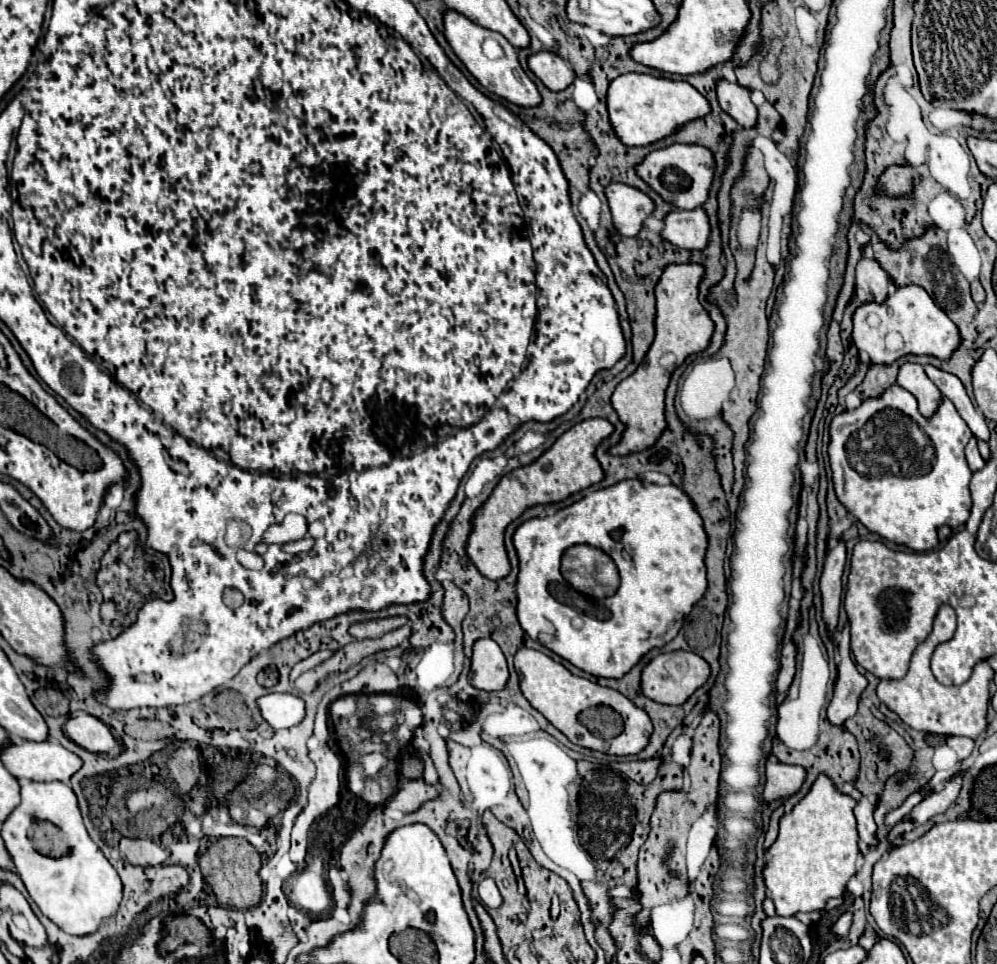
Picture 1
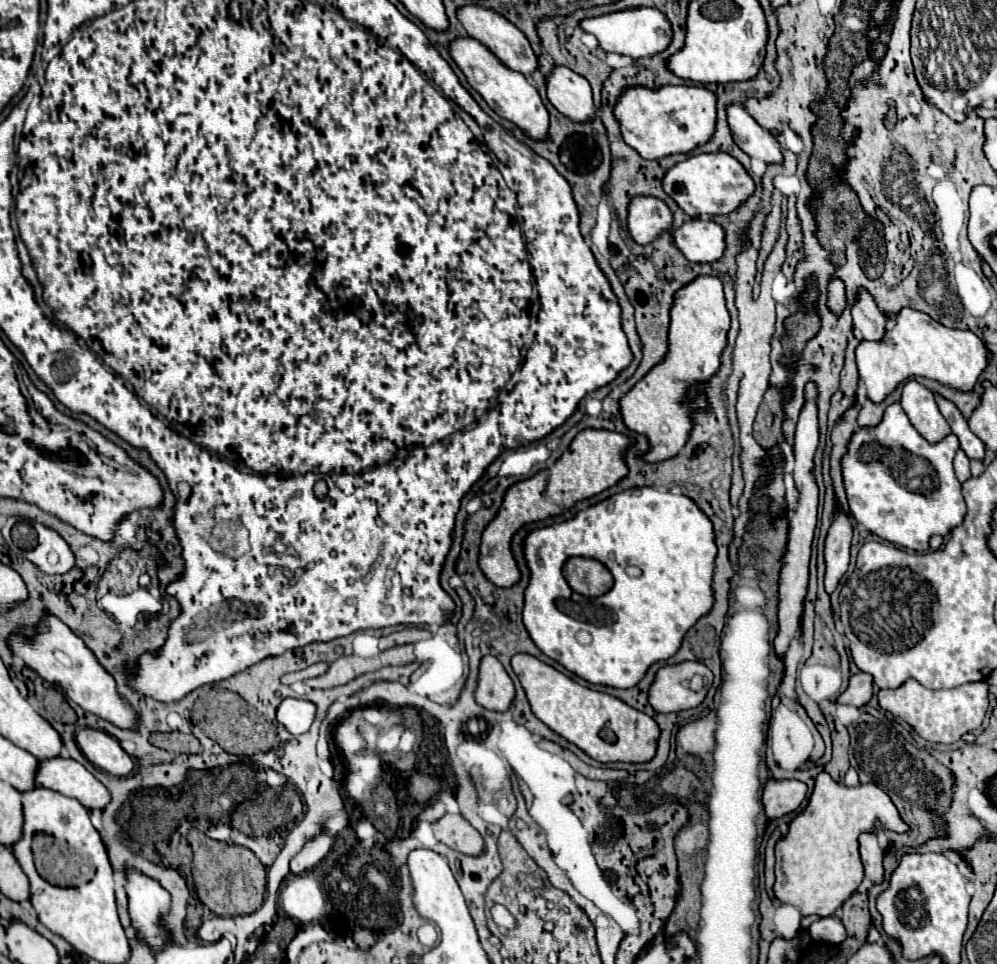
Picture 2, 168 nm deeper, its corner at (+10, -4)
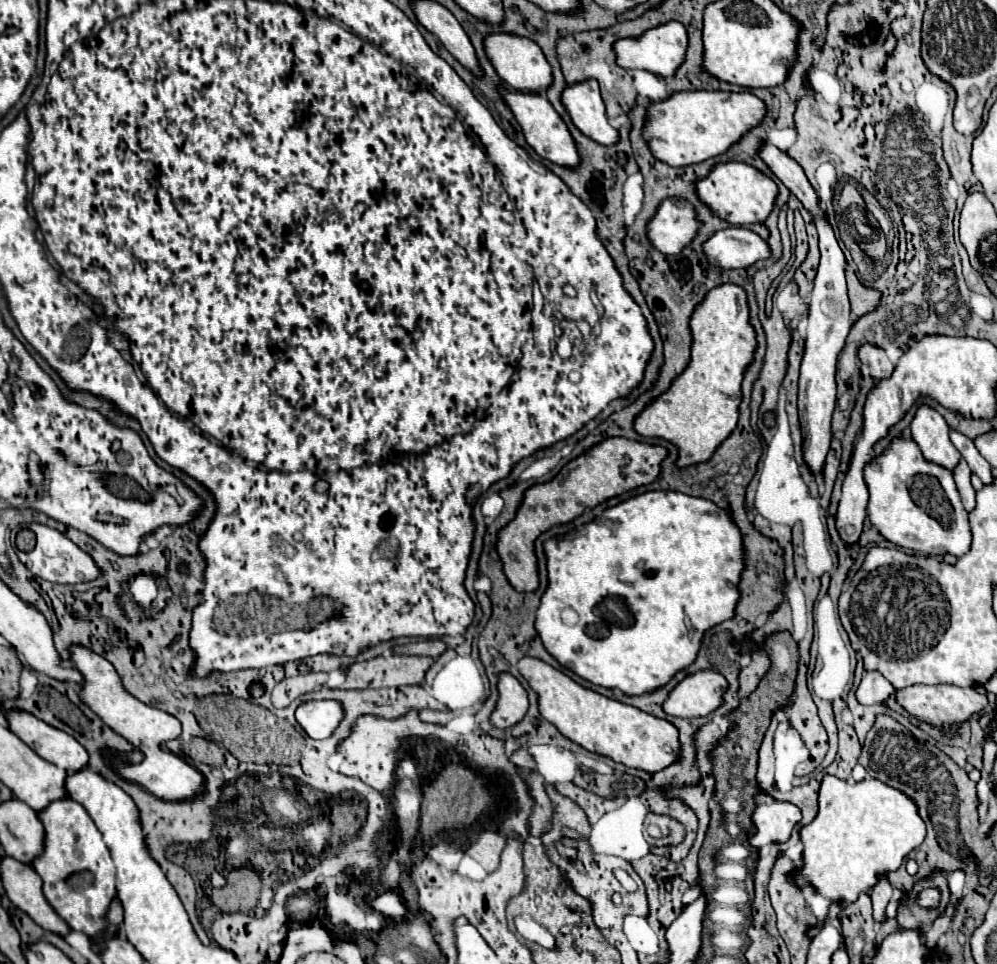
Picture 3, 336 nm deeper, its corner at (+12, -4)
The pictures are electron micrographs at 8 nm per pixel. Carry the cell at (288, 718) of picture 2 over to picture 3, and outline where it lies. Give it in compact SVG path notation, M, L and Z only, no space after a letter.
M339 700L305 702L295 712L301 728L315 740L329 738L343 720L343 706Z

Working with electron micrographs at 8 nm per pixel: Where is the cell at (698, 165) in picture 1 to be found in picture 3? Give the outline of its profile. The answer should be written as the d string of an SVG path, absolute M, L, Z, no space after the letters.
M725 162L717 164L707 178L697 182L697 192L705 204L711 206L711 210L727 220L731 226L747 226L747 224L757 224L765 222L769 214L773 212L775 200L779 196L777 184L759 172L757 168L745 164L745 162Z

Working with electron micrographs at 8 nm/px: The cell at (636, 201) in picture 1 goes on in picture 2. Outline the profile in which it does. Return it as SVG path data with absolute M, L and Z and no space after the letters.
M633 196L627 206L627 232L637 244L649 244L671 226L673 214L653 196Z

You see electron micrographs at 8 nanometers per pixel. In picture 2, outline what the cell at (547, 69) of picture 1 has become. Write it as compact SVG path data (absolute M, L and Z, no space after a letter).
M555 66L545 78L549 102L567 118L587 122L593 118L591 86L585 78L565 66Z

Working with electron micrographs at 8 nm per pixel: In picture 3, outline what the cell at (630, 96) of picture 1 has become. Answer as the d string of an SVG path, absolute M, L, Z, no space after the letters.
M675 92L669 100L649 106L649 120L643 136L655 158L669 166L689 166L725 154L751 128L759 126L767 106L751 92Z

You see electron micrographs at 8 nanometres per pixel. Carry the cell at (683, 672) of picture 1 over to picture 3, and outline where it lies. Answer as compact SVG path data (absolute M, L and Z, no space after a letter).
M703 670L685 678L667 698L663 710L669 716L699 718L709 716L723 704L723 694L729 682L719 672Z

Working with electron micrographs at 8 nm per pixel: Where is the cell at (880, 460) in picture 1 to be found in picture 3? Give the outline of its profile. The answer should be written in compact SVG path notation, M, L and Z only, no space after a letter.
M895 438L879 458L867 464L865 482L869 488L869 520L895 546L927 556L953 554L955 558L971 550L969 518L953 474L941 466L931 466L913 440Z

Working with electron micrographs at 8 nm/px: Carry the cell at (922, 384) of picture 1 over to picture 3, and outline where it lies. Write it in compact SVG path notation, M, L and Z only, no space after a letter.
M919 406L911 432L927 462L943 466L951 472L957 468L961 454L951 444L949 426L939 412L935 412L931 406Z

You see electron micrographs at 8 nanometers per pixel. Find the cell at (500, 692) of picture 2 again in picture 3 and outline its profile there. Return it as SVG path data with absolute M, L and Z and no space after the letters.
M499 674L499 702L491 714L491 722L497 728L511 728L527 714L527 692L521 682L511 674Z

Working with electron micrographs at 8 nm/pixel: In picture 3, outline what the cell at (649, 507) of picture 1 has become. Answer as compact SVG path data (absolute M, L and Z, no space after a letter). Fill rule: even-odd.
M645 492L645 494L633 496L633 498L617 504L613 508L607 508L603 518L585 524L585 534L573 532L567 538L573 538L573 540L563 540L563 536L557 536L557 538L551 538L543 544L545 554L547 554L549 586L547 586L543 598L541 598L535 628L539 630L539 636L543 638L547 652L551 656L555 656L561 666L565 666L567 670L575 672L577 676L589 680L591 684L605 686L605 688L617 688L627 696L641 696L641 694L655 692L657 688L663 688L665 684L669 684L671 678L677 672L689 668L695 662L697 652L701 648L701 640L703 640L703 636L709 628L713 628L713 626L717 626L717 624L735 616L735 608L737 608L737 602L741 598L741 590L739 590L737 584L739 584L741 574L745 570L743 538L741 538L739 526L731 518L731 514L727 510L719 508L717 504L713 504L711 500L687 496L687 494L681 494L681 492ZM567 608L577 612L575 624L567 624L561 618L561 614Z

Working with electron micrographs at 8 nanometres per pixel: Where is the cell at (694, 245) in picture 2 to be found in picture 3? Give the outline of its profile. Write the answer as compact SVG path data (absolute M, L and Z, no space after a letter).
M725 228L713 234L703 250L711 264L719 268L749 268L771 256L769 244L749 228Z

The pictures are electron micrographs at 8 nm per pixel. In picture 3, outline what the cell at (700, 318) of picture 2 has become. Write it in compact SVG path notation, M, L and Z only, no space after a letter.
M723 284L711 290L691 316L691 334L695 342L687 370L635 418L635 430L641 436L663 438L679 448L679 466L711 460L715 450L737 428L743 398L741 382L757 348L757 334L749 322L747 292L737 284Z

